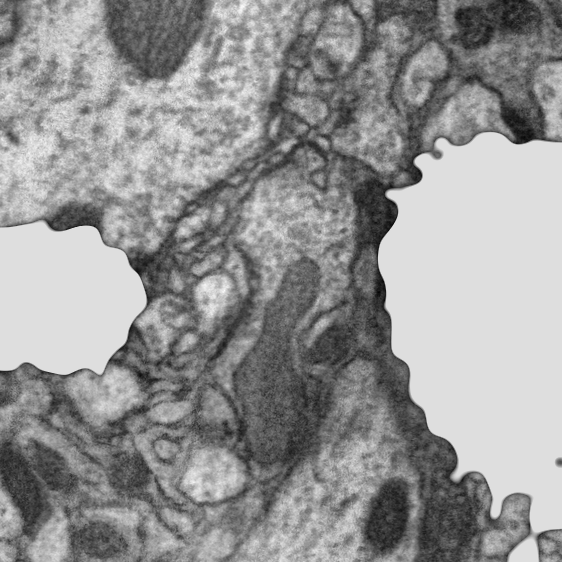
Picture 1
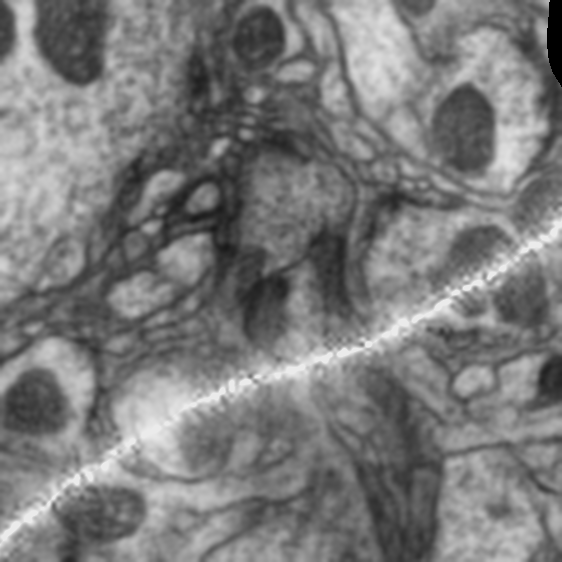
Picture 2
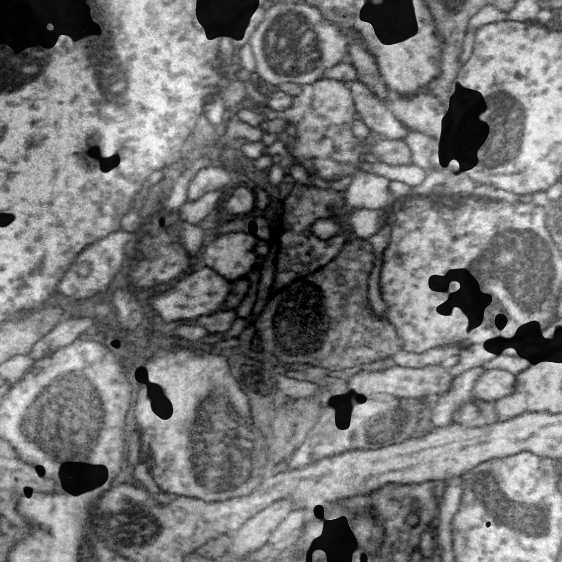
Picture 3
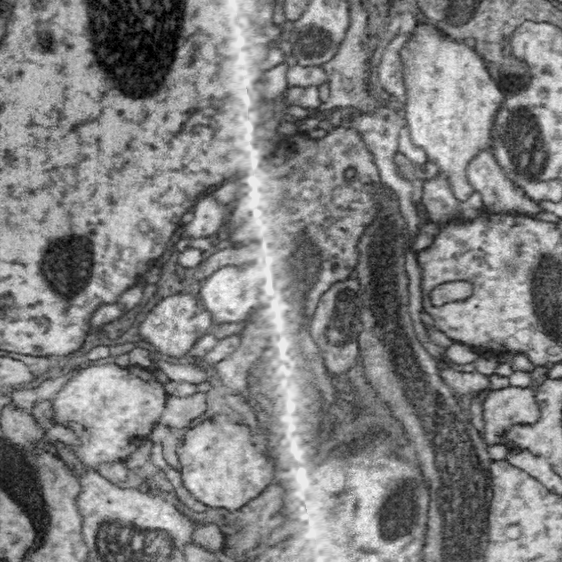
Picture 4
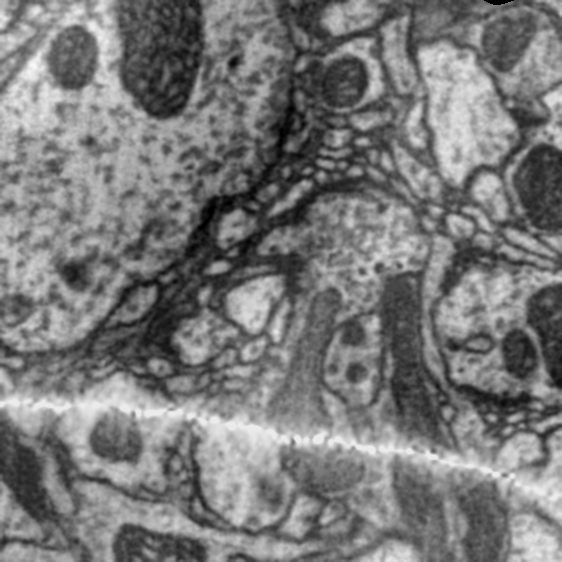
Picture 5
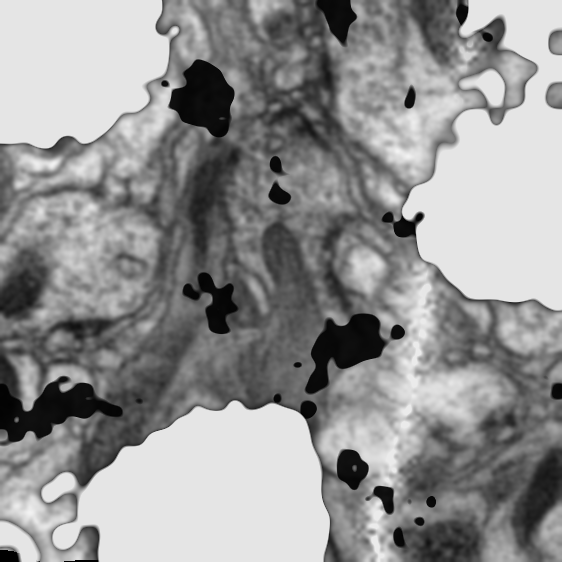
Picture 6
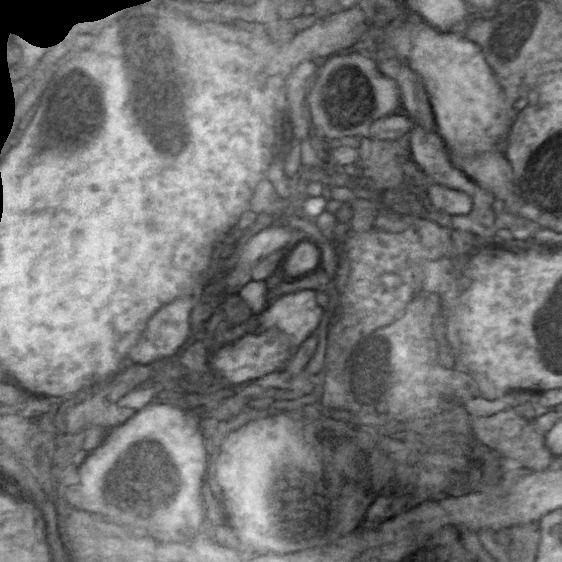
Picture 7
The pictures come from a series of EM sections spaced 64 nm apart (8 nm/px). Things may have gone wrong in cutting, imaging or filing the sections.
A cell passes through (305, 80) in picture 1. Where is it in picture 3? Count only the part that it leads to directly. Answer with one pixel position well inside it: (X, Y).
(345, 73)

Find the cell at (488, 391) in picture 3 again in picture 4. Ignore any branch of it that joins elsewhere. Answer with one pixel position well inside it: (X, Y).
(503, 409)

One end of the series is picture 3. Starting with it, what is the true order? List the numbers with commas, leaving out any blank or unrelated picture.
3, 7, 2, 5, 4, 6, 1

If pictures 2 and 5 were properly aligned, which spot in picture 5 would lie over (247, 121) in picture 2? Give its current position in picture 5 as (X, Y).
(326, 165)

